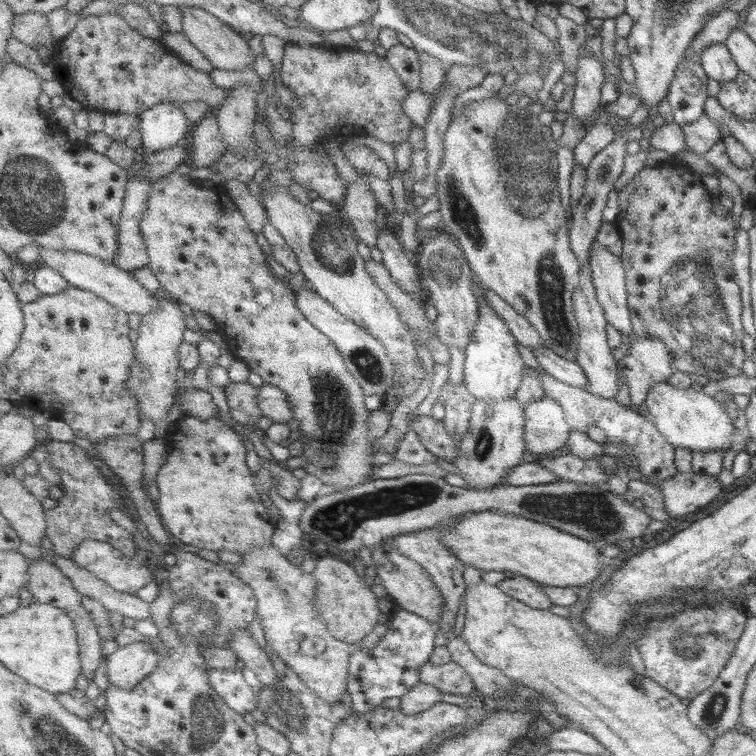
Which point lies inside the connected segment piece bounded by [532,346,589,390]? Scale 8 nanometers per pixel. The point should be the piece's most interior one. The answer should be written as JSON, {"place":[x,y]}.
{"place":[570,372]}

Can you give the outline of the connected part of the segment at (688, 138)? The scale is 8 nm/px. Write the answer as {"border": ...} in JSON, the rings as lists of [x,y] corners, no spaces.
{"border":[[[706,114],[696,122],[680,125],[680,128],[687,147],[699,155],[704,155],[714,144],[722,140],[718,124]]]}

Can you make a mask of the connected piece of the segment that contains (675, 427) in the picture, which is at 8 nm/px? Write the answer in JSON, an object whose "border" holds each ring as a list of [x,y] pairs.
{"border":[[[666,381],[650,384],[645,407],[652,417],[651,422],[670,446],[682,447],[694,452],[727,452],[732,447],[735,427],[734,414],[712,399],[712,394],[696,391],[691,387],[679,389]]]}

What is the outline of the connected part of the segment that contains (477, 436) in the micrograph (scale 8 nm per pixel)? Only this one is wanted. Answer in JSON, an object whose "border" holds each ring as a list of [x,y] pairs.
{"border":[[[515,394],[502,400],[476,399],[473,402],[468,435],[460,446],[460,457],[456,459],[468,490],[490,490],[508,485],[506,478],[510,471],[524,463],[524,451],[527,450],[524,422],[526,415]]]}

